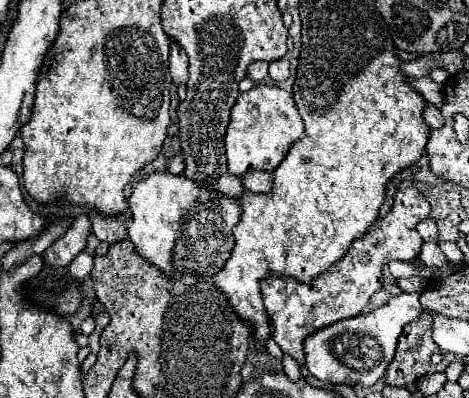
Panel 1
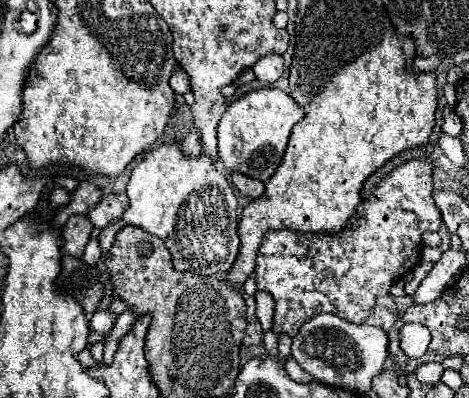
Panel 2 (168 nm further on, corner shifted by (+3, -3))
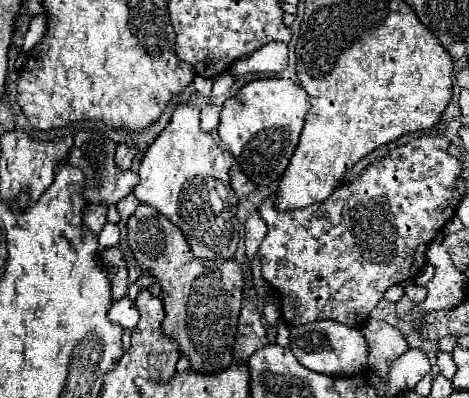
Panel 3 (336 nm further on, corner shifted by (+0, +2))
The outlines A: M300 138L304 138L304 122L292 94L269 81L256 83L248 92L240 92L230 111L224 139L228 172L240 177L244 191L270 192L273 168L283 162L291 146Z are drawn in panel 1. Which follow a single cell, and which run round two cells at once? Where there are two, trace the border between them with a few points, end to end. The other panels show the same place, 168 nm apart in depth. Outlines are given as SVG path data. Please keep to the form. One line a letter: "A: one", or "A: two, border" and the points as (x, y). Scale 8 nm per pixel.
A: two, border (272, 170), (266, 168), (253, 169), (240, 177)

